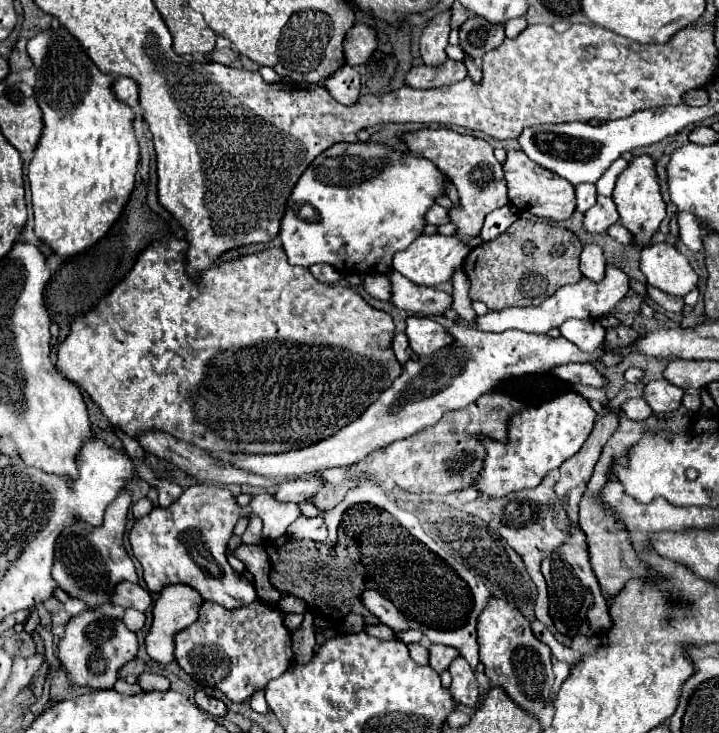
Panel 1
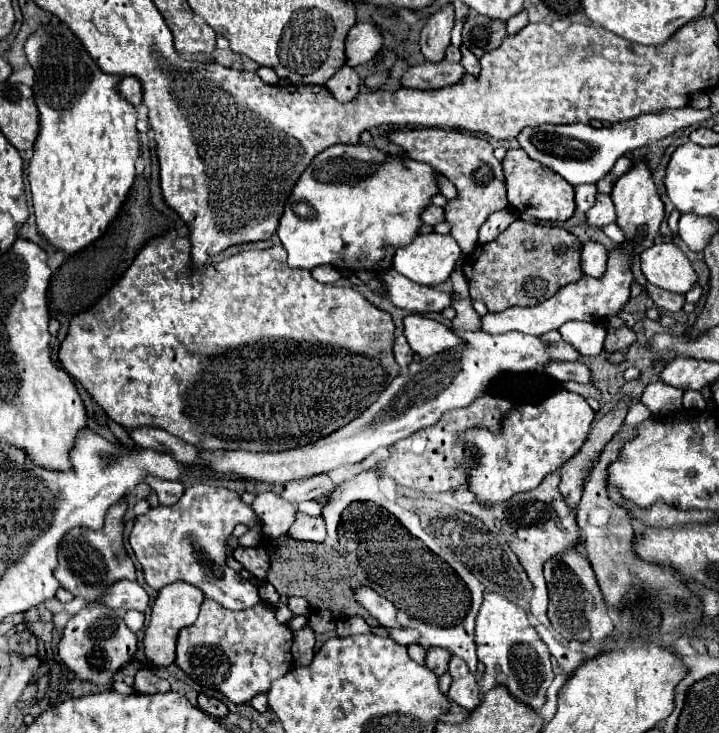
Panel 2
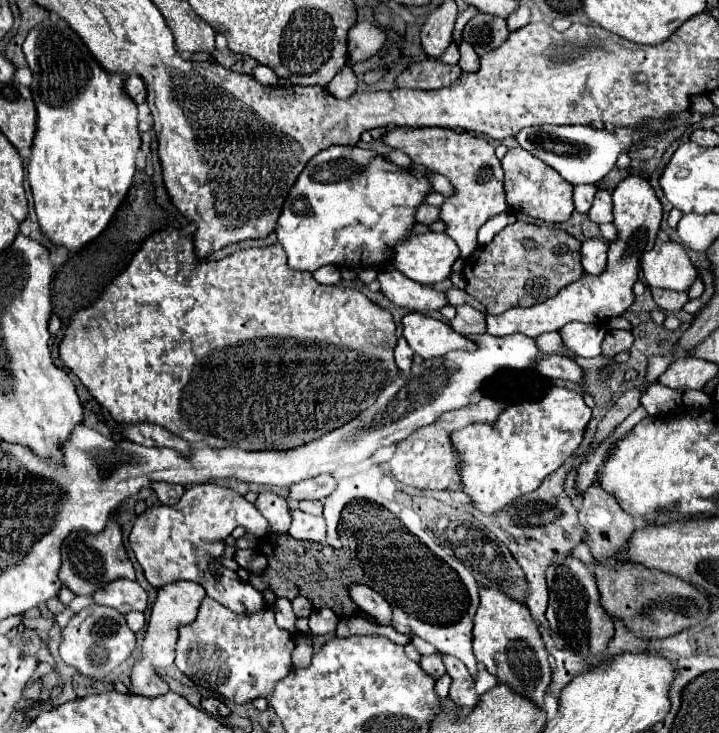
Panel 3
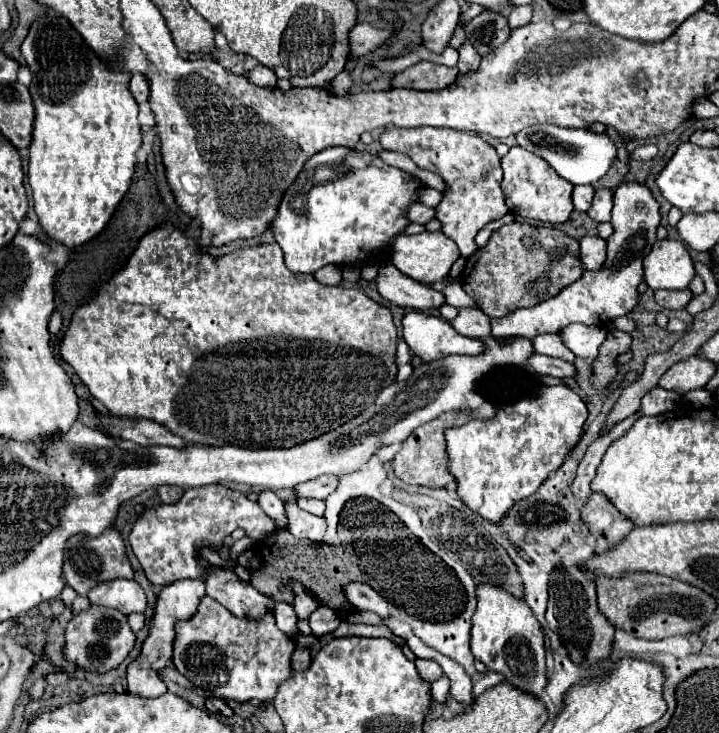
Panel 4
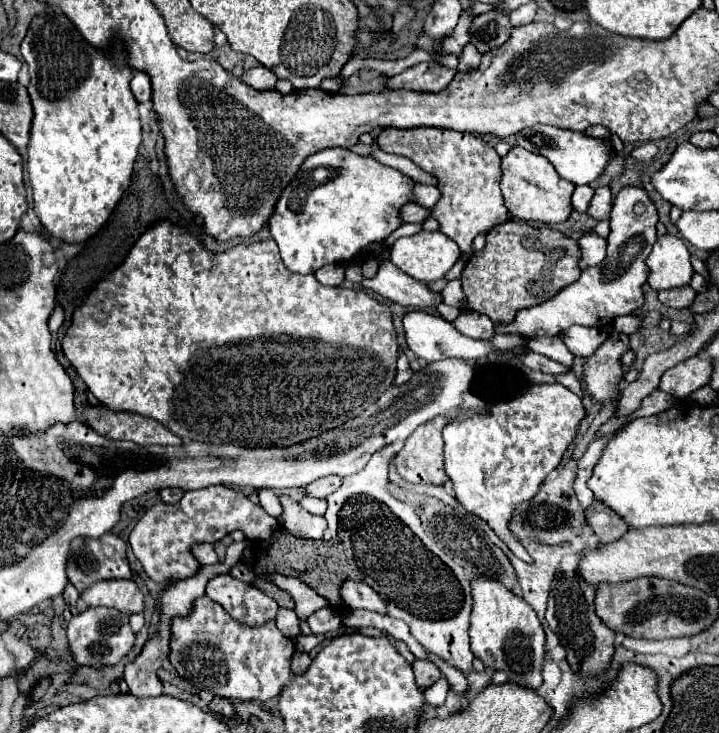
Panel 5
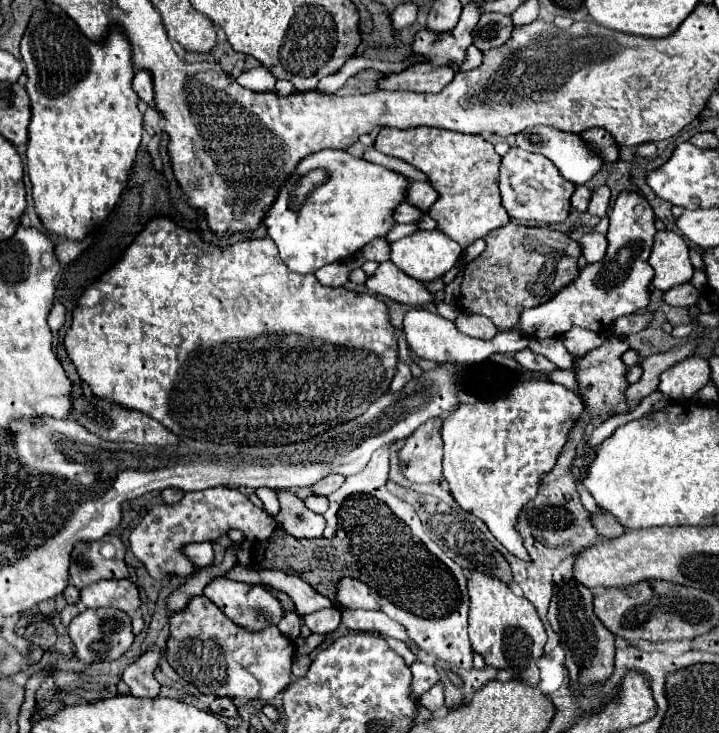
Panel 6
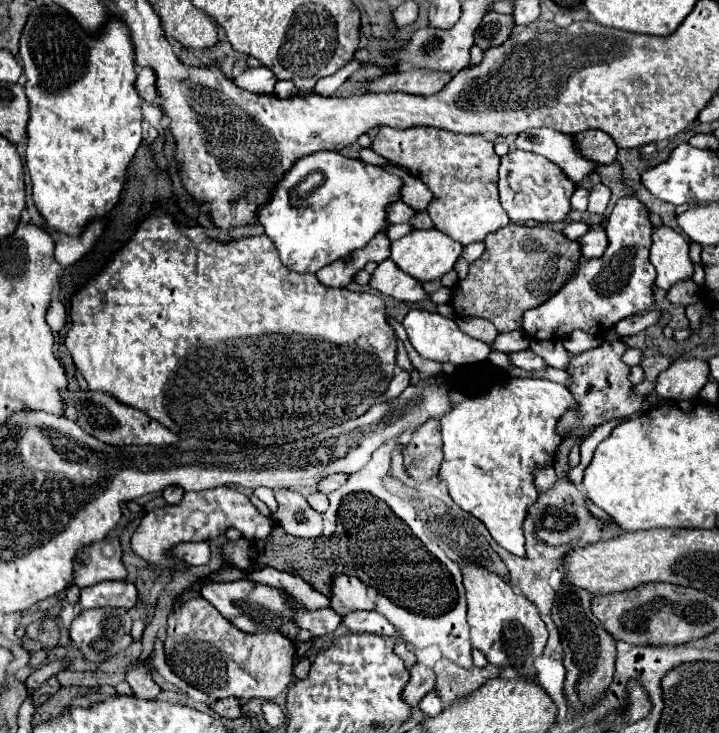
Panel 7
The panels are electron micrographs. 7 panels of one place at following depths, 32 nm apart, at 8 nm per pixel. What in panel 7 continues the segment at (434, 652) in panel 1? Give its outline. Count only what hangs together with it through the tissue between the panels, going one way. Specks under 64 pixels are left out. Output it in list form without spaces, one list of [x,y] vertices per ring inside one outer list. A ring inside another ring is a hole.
[[[416,664],[412,670],[410,670],[410,680],[404,688],[404,694],[402,694],[402,700],[414,708],[420,704],[420,700],[434,690],[434,670],[432,668],[426,668],[422,664]]]

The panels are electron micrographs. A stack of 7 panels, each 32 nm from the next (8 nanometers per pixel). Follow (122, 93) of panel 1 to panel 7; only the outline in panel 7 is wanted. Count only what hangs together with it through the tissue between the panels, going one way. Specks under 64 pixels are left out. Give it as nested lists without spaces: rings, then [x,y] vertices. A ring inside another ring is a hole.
[[[138,68],[138,80],[136,80],[136,90],[146,102],[154,102],[158,96],[156,88],[156,74],[150,68]]]

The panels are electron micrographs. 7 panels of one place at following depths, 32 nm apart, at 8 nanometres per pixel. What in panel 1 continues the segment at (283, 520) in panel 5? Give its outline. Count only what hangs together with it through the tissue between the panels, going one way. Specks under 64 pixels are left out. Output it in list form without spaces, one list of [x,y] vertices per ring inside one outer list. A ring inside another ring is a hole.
[[[298,516],[298,520],[294,524],[290,524],[288,528],[288,536],[296,538],[296,540],[304,540],[310,538],[314,542],[324,542],[328,532],[326,532],[326,524],[322,520],[322,516],[316,518],[306,518],[306,516]]]

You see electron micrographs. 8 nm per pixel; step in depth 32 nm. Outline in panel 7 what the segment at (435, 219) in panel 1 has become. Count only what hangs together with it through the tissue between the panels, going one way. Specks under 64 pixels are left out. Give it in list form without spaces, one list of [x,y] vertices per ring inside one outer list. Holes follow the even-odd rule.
[[[402,200],[390,202],[386,206],[386,216],[388,216],[388,220],[392,224],[396,224],[396,222],[408,222],[412,218],[412,214],[414,214],[414,210],[408,204],[404,204]]]

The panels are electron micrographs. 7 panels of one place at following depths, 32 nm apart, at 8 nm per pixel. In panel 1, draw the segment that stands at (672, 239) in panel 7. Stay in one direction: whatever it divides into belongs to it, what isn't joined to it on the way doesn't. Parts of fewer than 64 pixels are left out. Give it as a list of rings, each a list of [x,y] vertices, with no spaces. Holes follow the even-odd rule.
[[[668,242],[644,248],[640,256],[640,270],[650,286],[672,296],[686,296],[698,284],[698,276],[686,256]]]

